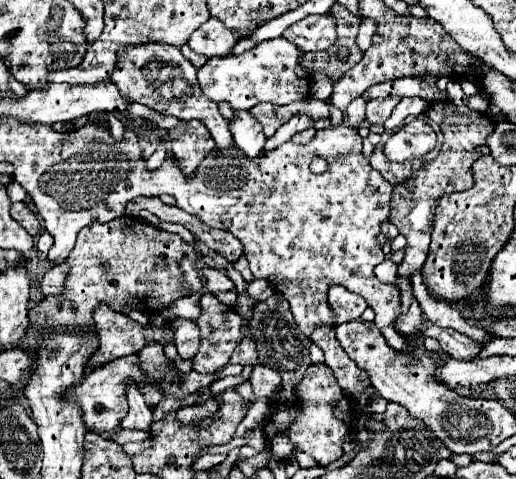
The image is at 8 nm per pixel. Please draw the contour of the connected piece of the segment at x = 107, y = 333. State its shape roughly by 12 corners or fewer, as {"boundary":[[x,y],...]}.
{"boundary":[[104,304],[94,310],[100,346],[88,372],[140,352],[148,340],[172,340],[172,330],[140,326]]}

